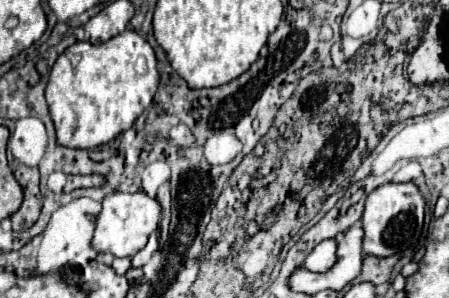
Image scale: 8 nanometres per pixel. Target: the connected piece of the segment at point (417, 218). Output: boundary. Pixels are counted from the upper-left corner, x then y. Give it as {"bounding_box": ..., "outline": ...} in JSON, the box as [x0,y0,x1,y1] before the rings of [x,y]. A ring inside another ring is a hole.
{"bounding_box":[362,184,424,258],"outline":[[[384,184],[378,186],[366,198],[366,208],[362,214],[362,228],[364,228],[364,254],[386,258],[392,254],[400,254],[412,246],[416,246],[422,224],[424,224],[424,198],[416,184]]]}

